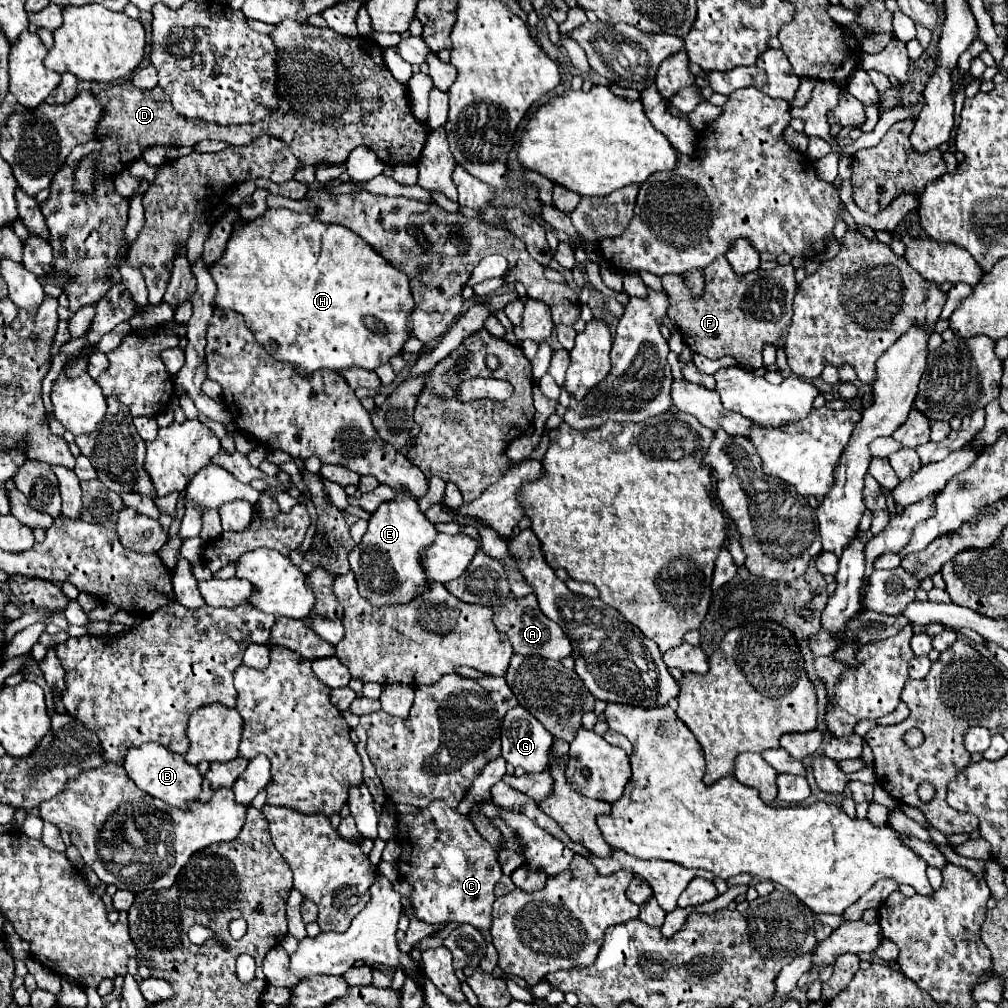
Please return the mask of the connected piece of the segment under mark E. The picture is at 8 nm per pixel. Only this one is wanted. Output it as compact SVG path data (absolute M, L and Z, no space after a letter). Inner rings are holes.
M399 491L395 499L379 505L369 519L361 543L349 553L349 565L355 573L361 597L373 601L373 605L397 605L423 593L427 589L427 577L421 573L417 553L425 549L435 535L435 525L419 511L419 501L413 495Z

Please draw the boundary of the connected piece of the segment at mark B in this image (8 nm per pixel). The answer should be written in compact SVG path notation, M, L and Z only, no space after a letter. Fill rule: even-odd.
M145 743L141 747L133 747L127 751L125 761L123 761L123 769L135 781L135 785L139 789L143 789L145 793L149 793L151 797L157 797L173 807L185 809L187 803L197 799L201 793L201 773L197 771L195 765L189 765L183 759L185 759L183 755L173 753L173 751L165 749L163 745Z

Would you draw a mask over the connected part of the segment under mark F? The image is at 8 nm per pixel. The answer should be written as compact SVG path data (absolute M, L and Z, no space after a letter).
M721 255L711 265L703 267L701 273L705 279L705 287L703 287L703 295L699 299L693 299L689 287L683 285L685 281L681 279L681 275L663 275L661 277L663 289L669 295L667 317L679 325L683 341L687 343L687 347L693 353L705 355L707 359L721 359L725 355L731 355L731 357L739 359L741 363L749 363L755 369L759 369L763 365L763 359L761 359L763 347L765 345L777 347L779 339L791 327L791 317L793 317L791 305L793 305L793 297L795 297L795 267L793 265L785 265L785 267L777 265L773 271L757 269L747 275L737 275L737 273L733 273L727 257Z

